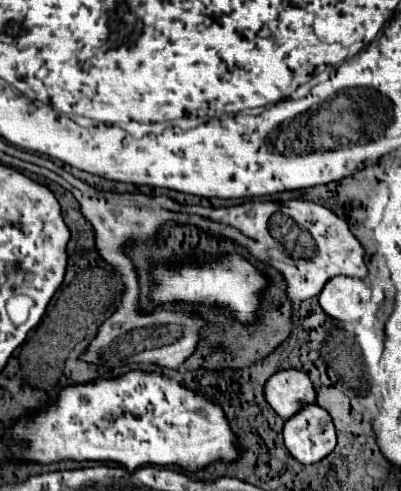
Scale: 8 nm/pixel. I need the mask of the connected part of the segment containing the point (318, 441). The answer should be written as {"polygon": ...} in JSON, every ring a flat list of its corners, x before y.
{"polygon":[[306,406,284,424,284,446,300,464,316,464,336,446,330,414,316,406]]}

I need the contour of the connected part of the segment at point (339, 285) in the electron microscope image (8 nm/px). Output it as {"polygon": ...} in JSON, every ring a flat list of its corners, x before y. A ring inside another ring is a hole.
{"polygon":[[338,276,326,282,320,294,322,310,336,320,358,320,370,300,370,288,358,278]]}

